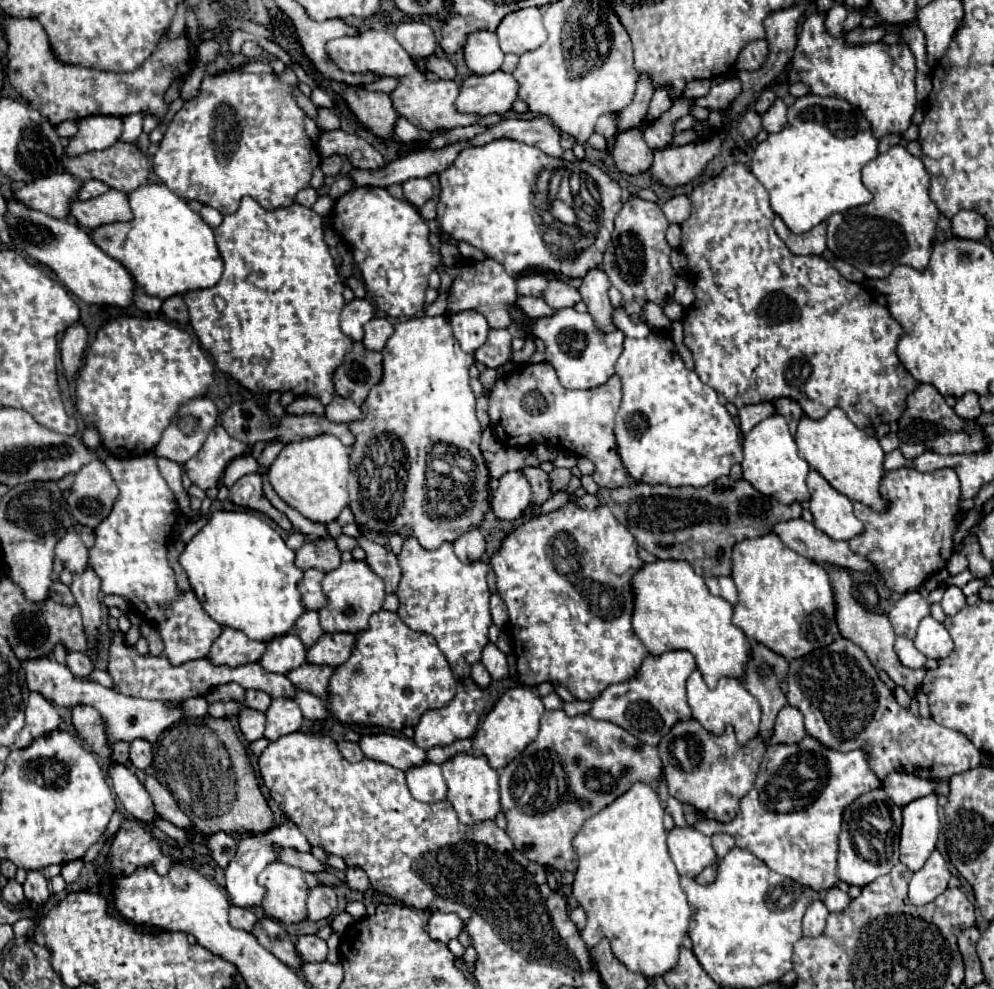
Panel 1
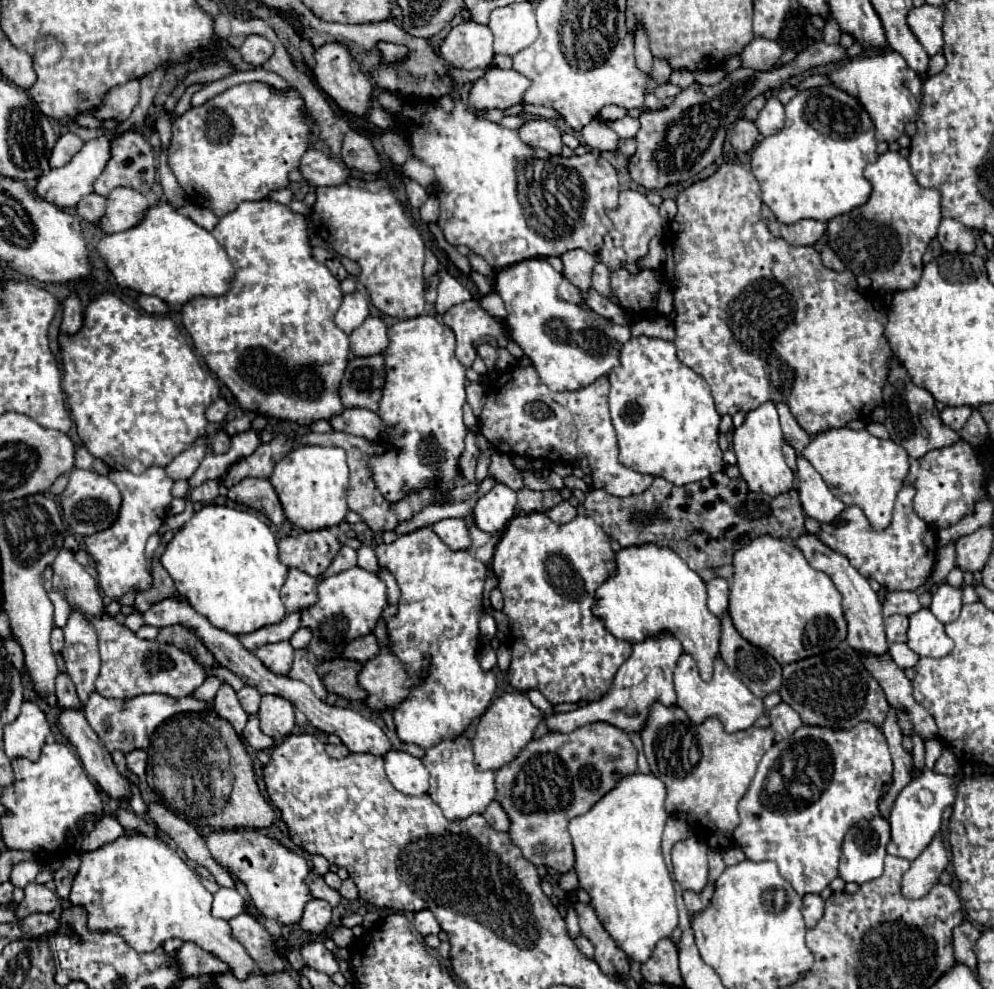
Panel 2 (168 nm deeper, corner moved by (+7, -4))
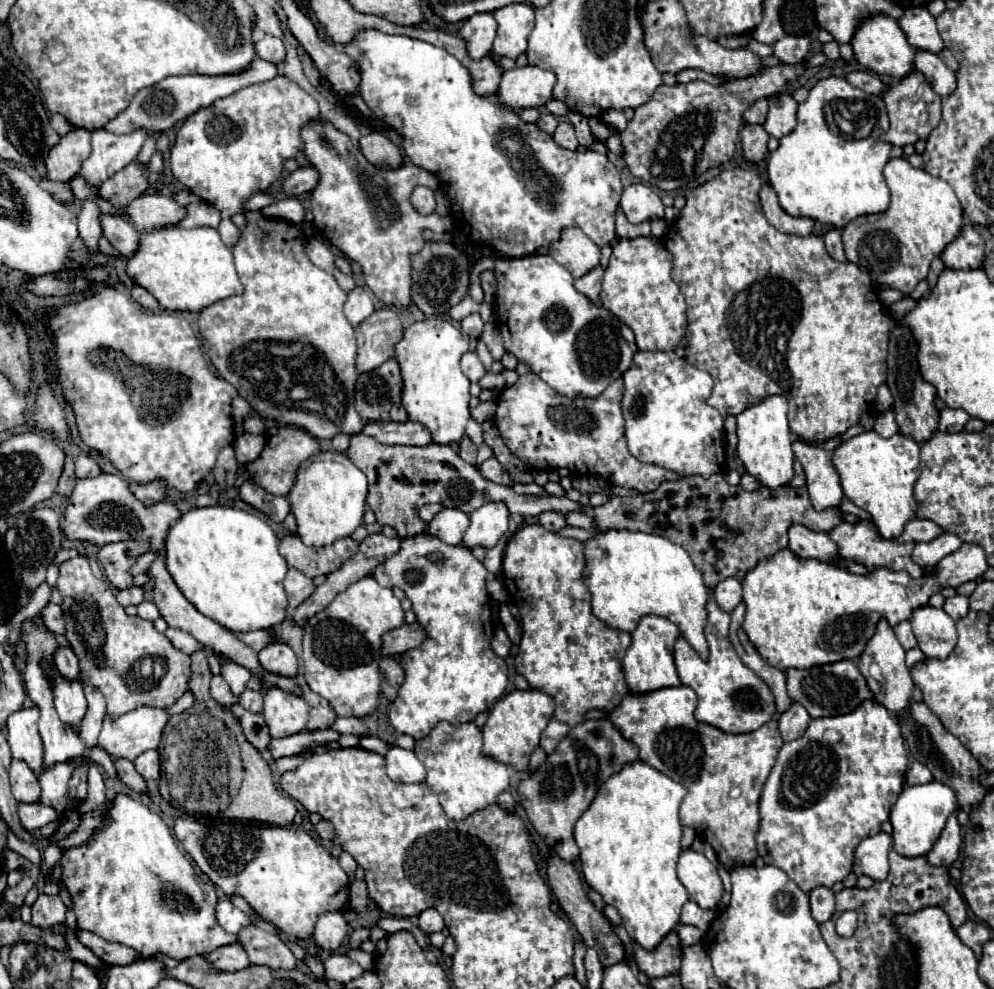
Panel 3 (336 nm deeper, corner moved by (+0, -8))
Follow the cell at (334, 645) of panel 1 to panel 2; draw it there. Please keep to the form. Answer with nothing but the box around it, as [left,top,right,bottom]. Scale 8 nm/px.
[340,633,378,663]

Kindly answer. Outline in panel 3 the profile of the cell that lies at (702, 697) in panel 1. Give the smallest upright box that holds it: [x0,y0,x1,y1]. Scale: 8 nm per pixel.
[675,599,775,733]

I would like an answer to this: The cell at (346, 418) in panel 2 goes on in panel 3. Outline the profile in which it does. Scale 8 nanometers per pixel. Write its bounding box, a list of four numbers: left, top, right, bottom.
[365,423,433,447]

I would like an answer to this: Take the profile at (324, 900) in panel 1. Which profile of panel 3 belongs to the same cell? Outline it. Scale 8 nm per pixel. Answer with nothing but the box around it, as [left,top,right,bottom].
[313,911,349,951]

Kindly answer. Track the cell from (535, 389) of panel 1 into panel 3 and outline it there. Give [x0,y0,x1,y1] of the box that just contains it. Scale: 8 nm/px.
[495,373,683,493]

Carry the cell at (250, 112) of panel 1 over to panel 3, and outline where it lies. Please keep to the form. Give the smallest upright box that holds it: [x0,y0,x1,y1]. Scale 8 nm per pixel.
[171,75,317,217]

